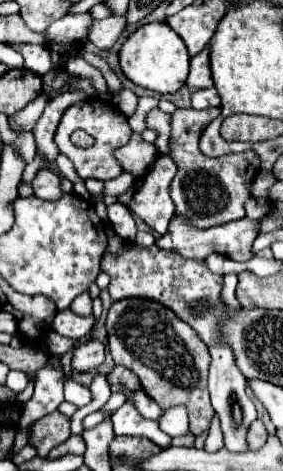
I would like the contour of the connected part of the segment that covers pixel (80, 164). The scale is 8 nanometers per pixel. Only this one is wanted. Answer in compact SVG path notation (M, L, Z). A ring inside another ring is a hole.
M91 98L85 106L71 106L63 114L63 118L59 122L59 128L55 132L55 144L57 144L59 152L65 154L73 162L75 172L83 180L87 180L87 178L97 178L97 180L117 178L123 172L123 168L119 166L119 160L115 158L113 152L119 146L125 146L129 142L129 138L131 138L131 128L127 124L127 116L121 114L111 102L101 102L99 98ZM77 128L81 128L87 134L91 134L95 138L95 146L91 146L91 148L77 148L77 146L73 146L69 136Z

